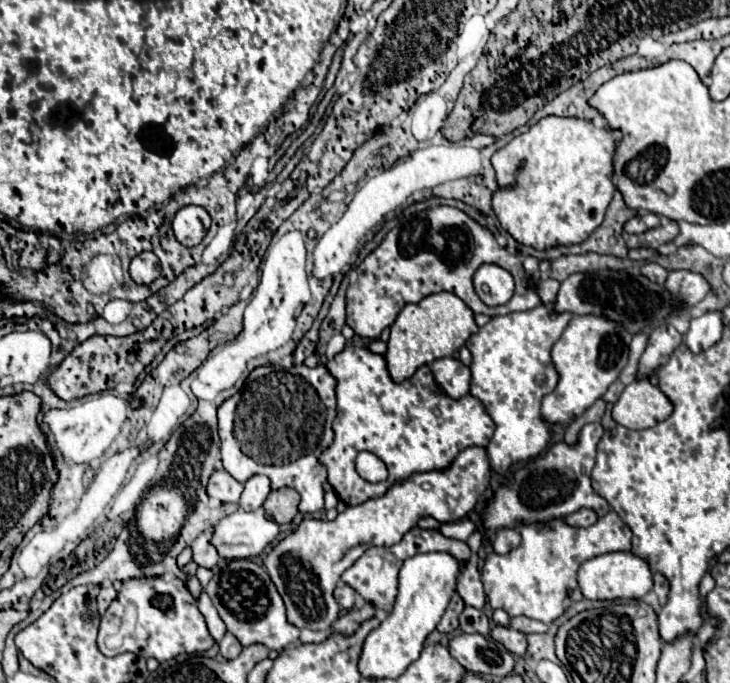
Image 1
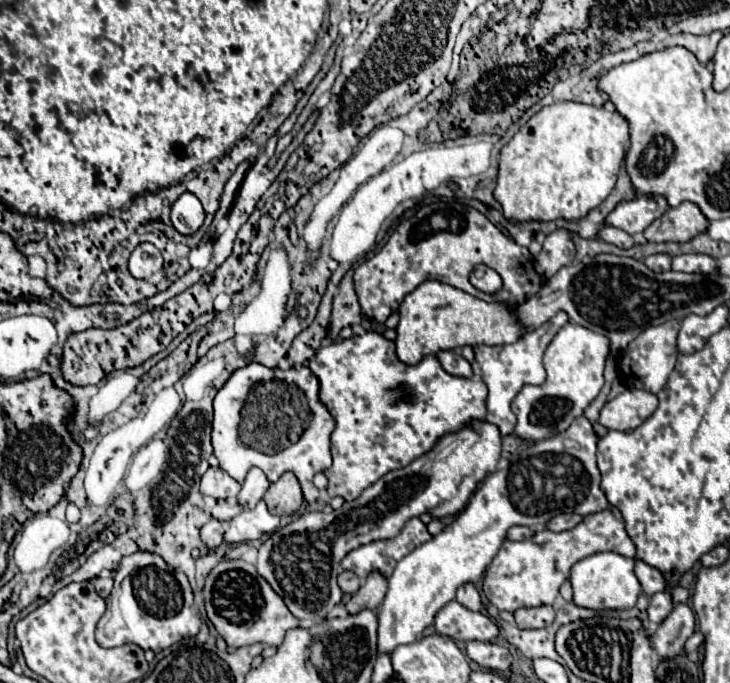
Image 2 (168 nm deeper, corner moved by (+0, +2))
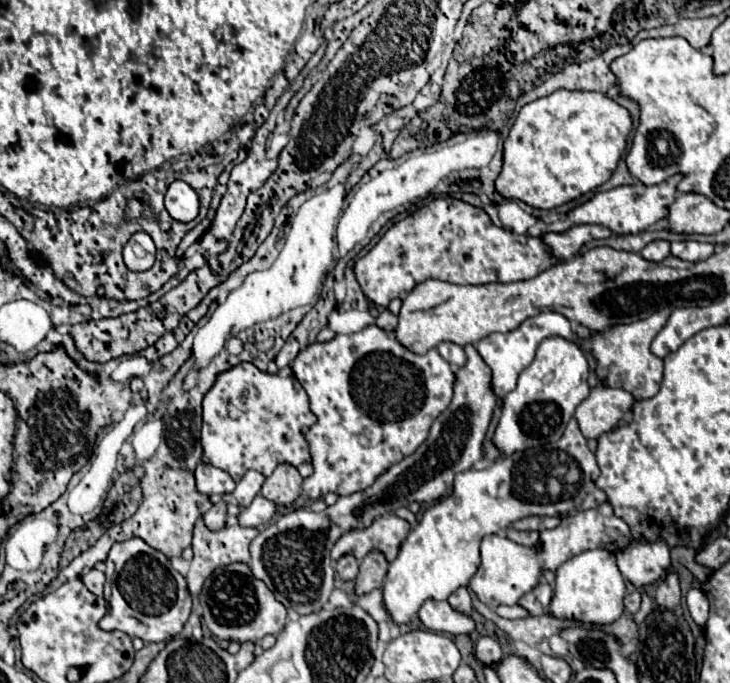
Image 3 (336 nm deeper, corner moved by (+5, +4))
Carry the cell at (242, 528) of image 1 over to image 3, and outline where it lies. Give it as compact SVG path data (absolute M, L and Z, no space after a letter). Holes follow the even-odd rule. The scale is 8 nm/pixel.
M257 495L253 503L239 513L237 521L241 527L259 527L263 523L269 523L273 515L275 515L275 503Z

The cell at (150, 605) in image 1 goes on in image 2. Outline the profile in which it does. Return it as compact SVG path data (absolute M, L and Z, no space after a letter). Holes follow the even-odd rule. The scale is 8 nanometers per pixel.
M132 553L120 559L118 571L114 571L114 589L106 599L106 613L98 621L96 641L102 647L118 647L134 643L142 649L160 653L162 649L194 637L200 631L202 619L196 615L192 601L192 587L184 573L176 575L172 567L154 553Z

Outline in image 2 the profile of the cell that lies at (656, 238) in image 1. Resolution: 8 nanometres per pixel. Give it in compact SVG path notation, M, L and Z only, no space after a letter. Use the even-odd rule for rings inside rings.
M684 201L678 207L670 207L662 217L658 217L646 231L646 239L654 243L662 241L676 241L686 243L696 235L704 233L708 227L708 219L700 213L698 205Z

